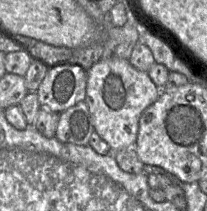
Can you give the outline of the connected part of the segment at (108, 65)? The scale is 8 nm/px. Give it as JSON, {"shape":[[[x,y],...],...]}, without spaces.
{"shape":[[[126,59],[101,60],[86,72],[84,102],[88,106],[95,131],[112,151],[133,148],[137,141],[141,114],[159,98],[160,88],[153,83],[147,72],[137,70]]]}

